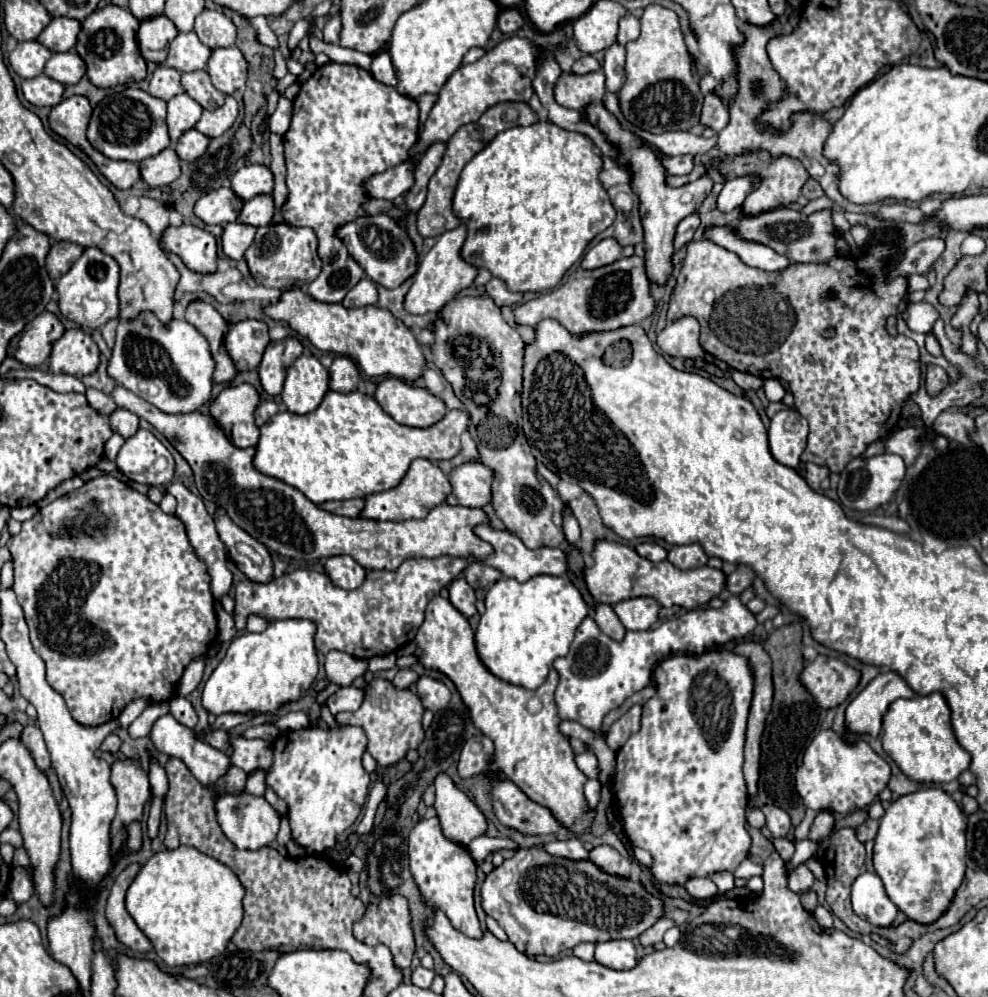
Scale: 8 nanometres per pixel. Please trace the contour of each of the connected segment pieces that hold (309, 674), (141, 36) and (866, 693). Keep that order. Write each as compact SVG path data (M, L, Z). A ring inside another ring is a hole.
M272 620L268 630L258 634L242 634L232 640L224 660L216 666L202 692L206 712L220 714L278 714L286 704L300 700L316 680L318 658L314 650L314 626L308 620Z
M168 16L144 20L138 30L138 46L142 56L152 62L164 62L168 56L168 46L176 36L178 30Z
M884 670L850 702L850 708L846 710L848 728L854 734L864 730L872 736L878 736L884 718L882 704L886 704L888 712L890 704L898 698L914 698L914 692L898 672Z

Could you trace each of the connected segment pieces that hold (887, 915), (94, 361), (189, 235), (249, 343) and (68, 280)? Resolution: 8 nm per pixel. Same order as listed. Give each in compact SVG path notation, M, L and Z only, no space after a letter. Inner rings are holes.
M864 872L854 880L852 906L860 918L876 926L890 926L898 914L896 904L888 898L876 872Z
M70 328L54 344L50 368L54 374L74 374L78 378L92 374L100 364L100 352L90 334L80 328Z
M182 224L182 228L176 230L176 234L170 234L168 230L162 232L160 248L164 252L174 252L182 258L182 262L196 272L212 272L216 270L216 240L210 232L192 226Z
M244 320L230 328L224 344L234 360L236 370L256 370L262 362L264 350L270 344L268 326L260 320Z
M84 248L84 254L76 260L76 264L66 272L62 278L56 280L56 292L58 292L58 306L64 318L76 322L84 330L100 330L106 322L120 318L120 302L118 302L118 264L112 256L104 254L98 248ZM96 302L102 302L100 316L90 316L88 310L96 306Z

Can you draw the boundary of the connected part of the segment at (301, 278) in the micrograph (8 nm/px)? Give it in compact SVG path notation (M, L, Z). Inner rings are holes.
M268 224L258 228L256 238L252 246L246 250L244 258L248 262L250 274L256 280L256 284L262 284L266 288L286 288L290 284L296 284L300 288L306 288L318 274L320 274L320 258L316 254L318 240L312 228L298 228L292 224Z

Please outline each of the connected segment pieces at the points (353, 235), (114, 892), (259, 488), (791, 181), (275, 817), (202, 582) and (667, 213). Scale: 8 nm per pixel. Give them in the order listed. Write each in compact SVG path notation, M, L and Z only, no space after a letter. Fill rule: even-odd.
M388 214L356 218L354 222L344 224L338 230L338 234L342 236L342 242L348 246L352 258L366 272L366 276L384 288L398 288L402 282L412 278L418 270L420 258L416 254L410 234L404 228L400 228Z
M128 864L114 880L112 888L110 888L110 896L108 896L108 904L106 904L106 920L108 924L114 928L118 940L128 946L130 950L138 950L138 952L148 952L152 950L152 944L148 940L148 936L136 926L136 922L132 920L132 916L128 914L126 906L124 906L124 896L128 886L132 884L132 880L136 878L140 870L140 864Z
M116 386L112 398L120 408L126 408L148 420L182 454L194 472L196 488L204 500L222 506L222 510L236 526L262 542L268 550L274 550L282 556L318 560L348 554L366 570L396 570L406 558L454 556L474 562L494 554L494 548L474 534L476 526L490 524L490 518L482 508L450 506L444 502L436 506L424 520L402 522L338 516L310 502L294 486L258 472L254 468L256 448L236 448L210 412L198 410L190 414L166 414L122 386Z
M746 150L746 152L736 154L736 156L722 156L722 160L712 162L712 168L718 174L722 174L724 180L736 180L740 176L758 176L760 178L758 188L752 190L742 204L742 212L746 216L756 216L756 214L774 210L778 206L786 206L786 204L796 202L800 198L802 186L810 178L800 160L796 160L792 156L786 156L786 154L772 156L768 150L752 150L752 152Z
M218 792L216 794L216 816L218 824L224 830L224 834L244 850L258 850L262 846L268 846L272 840L276 840L278 828L280 828L280 814L268 804L264 796L252 796L248 792Z
M100 476L86 482L80 490L56 498L54 502L44 506L32 520L22 522L22 532L18 536L12 536L10 554L14 562L14 590L30 628L30 642L34 646L34 652L46 662L46 680L56 692L62 694L72 718L84 726L100 726L116 720L120 712L138 698L144 698L150 704L170 702L172 698L176 698L178 684L186 666L192 660L198 660L218 636L218 616L214 610L214 598L210 596L210 574L206 570L206 564L190 546L182 520L174 514L164 514L158 504L150 502L144 494L112 476Z
M592 104L592 106L588 106L588 110L584 110L584 114L586 114L588 122L598 126L608 136L608 140L620 148L620 166L630 166L630 170L634 174L630 180L630 186L640 198L640 216L642 216L642 226L644 226L648 278L652 278L654 284L664 284L668 280L668 276L672 274L670 258L674 254L672 238L676 234L676 226L682 218L694 214L702 206L704 198L712 192L712 180L708 176L702 176L696 182L690 182L686 186L668 188L664 182L664 170L660 166L658 152L654 148L650 148L648 144L642 144L640 138L622 130L620 122L604 108L604 104Z

